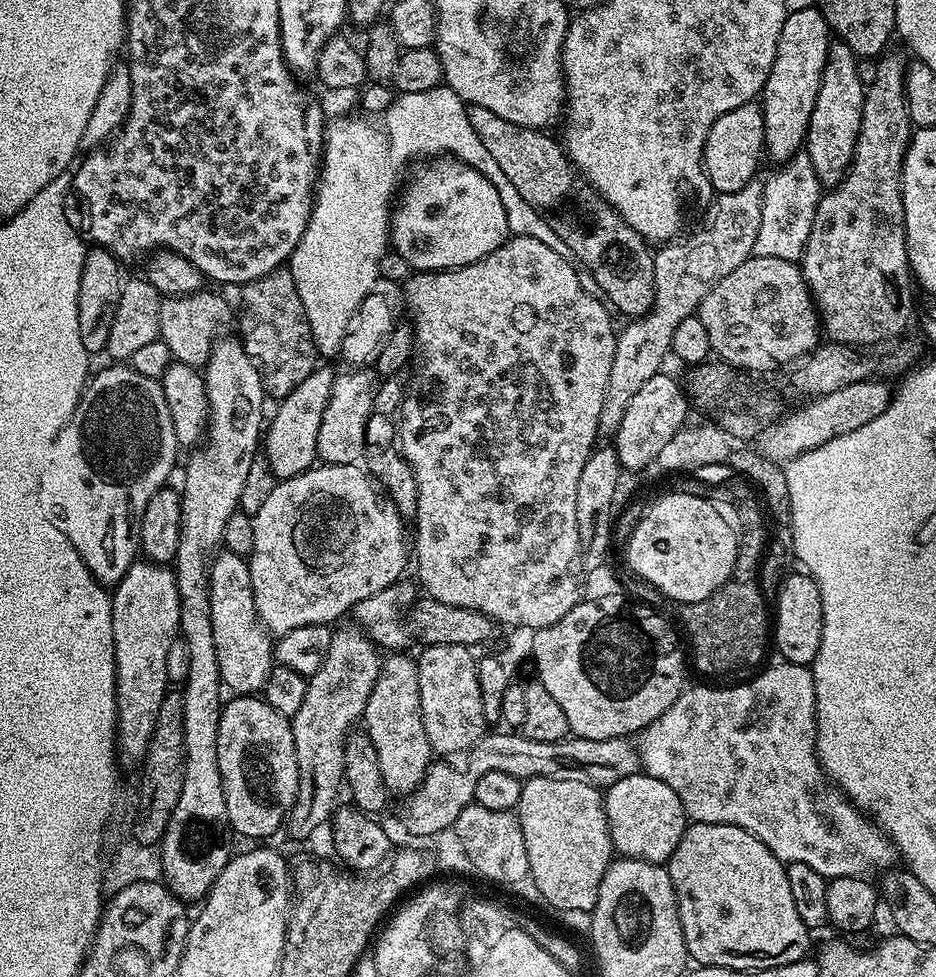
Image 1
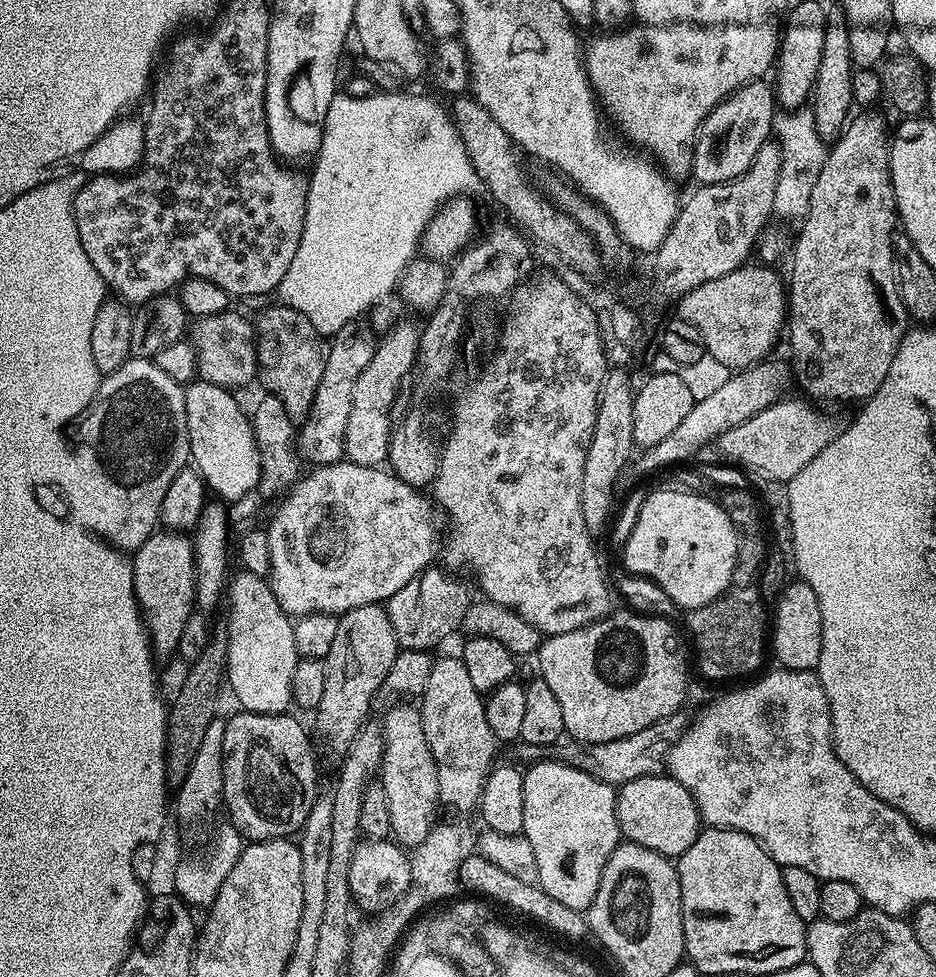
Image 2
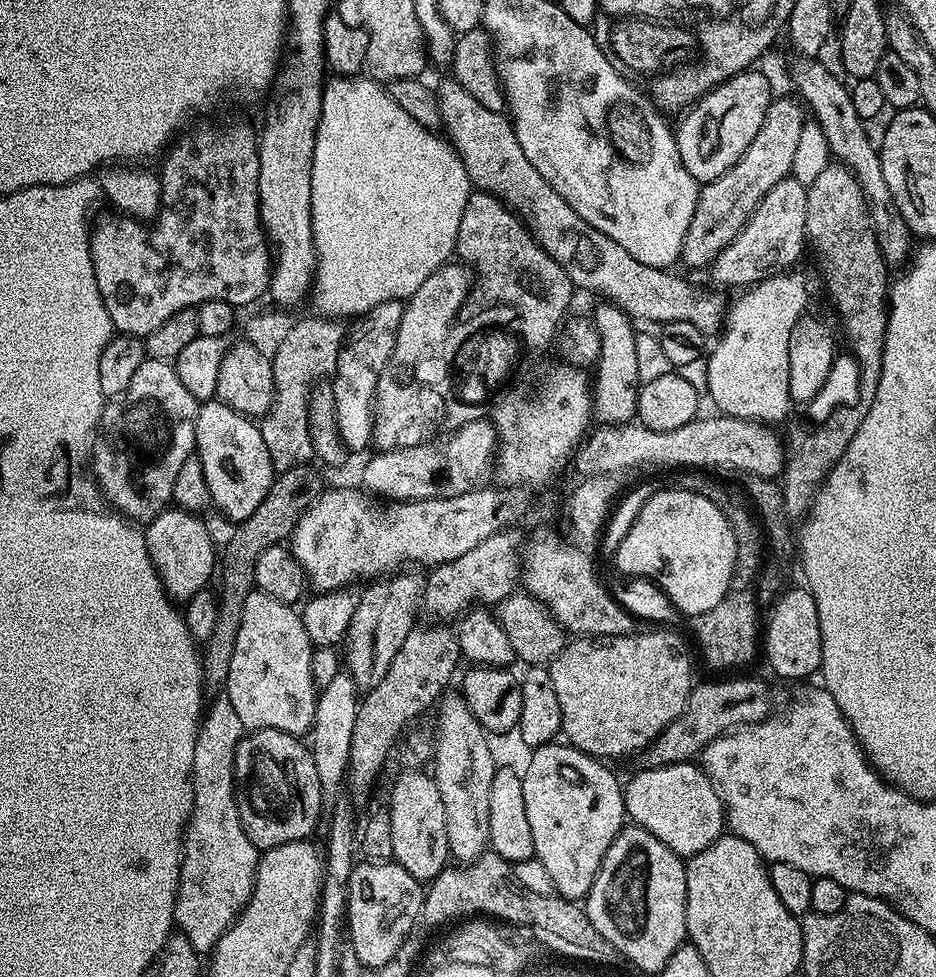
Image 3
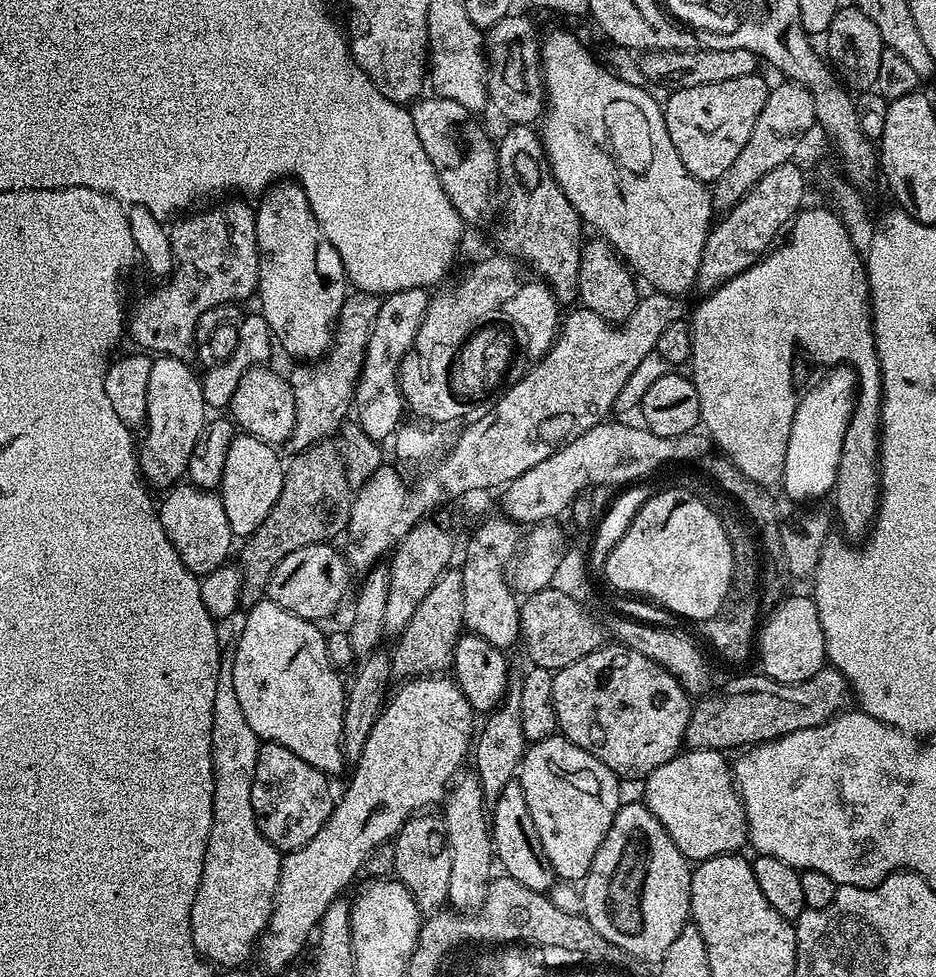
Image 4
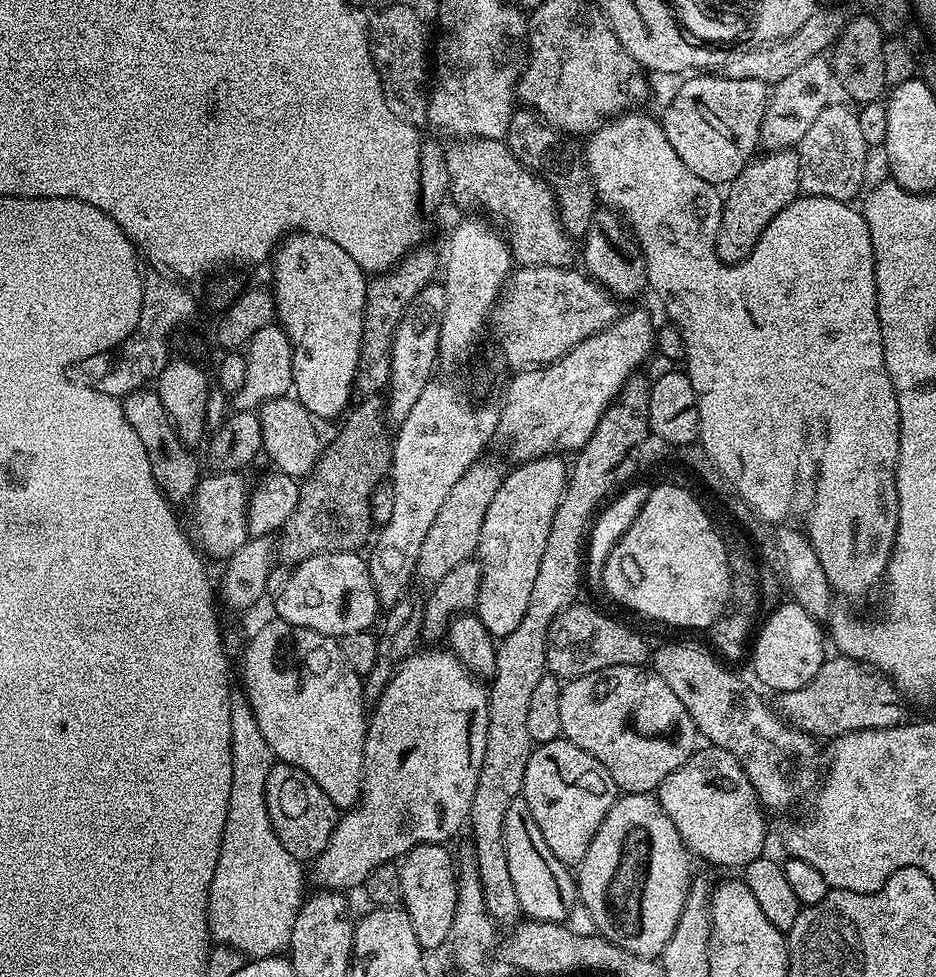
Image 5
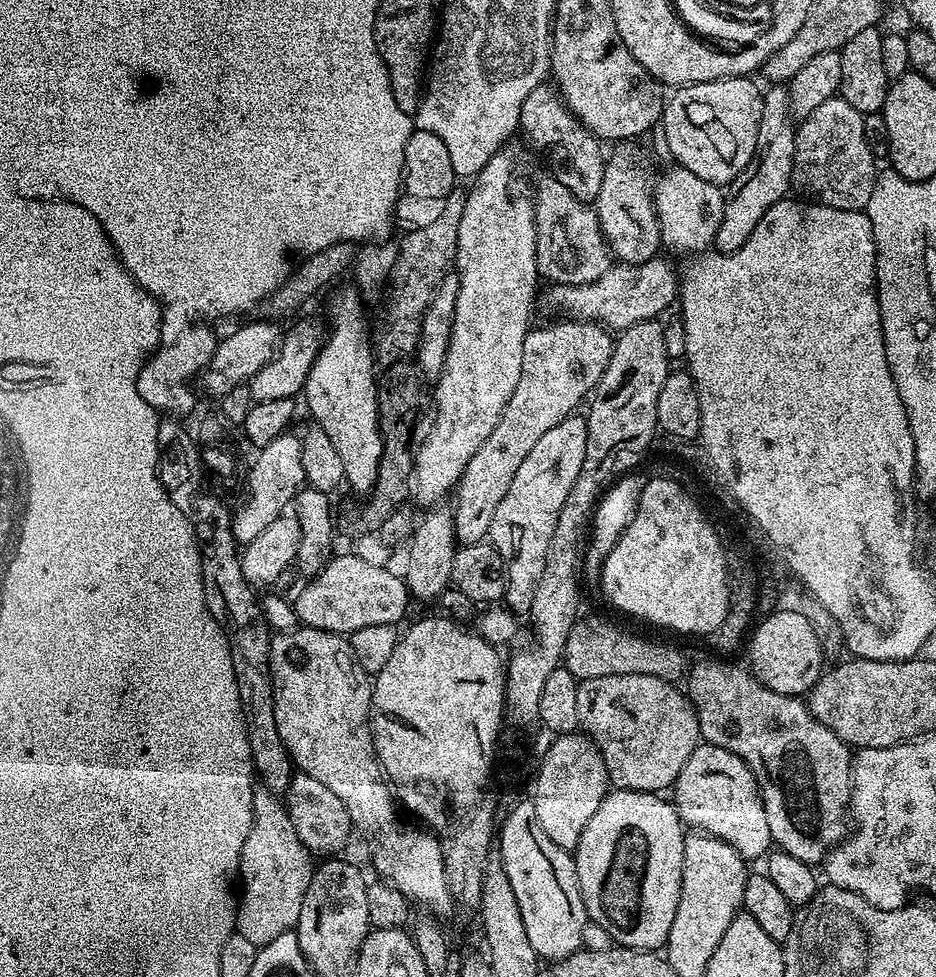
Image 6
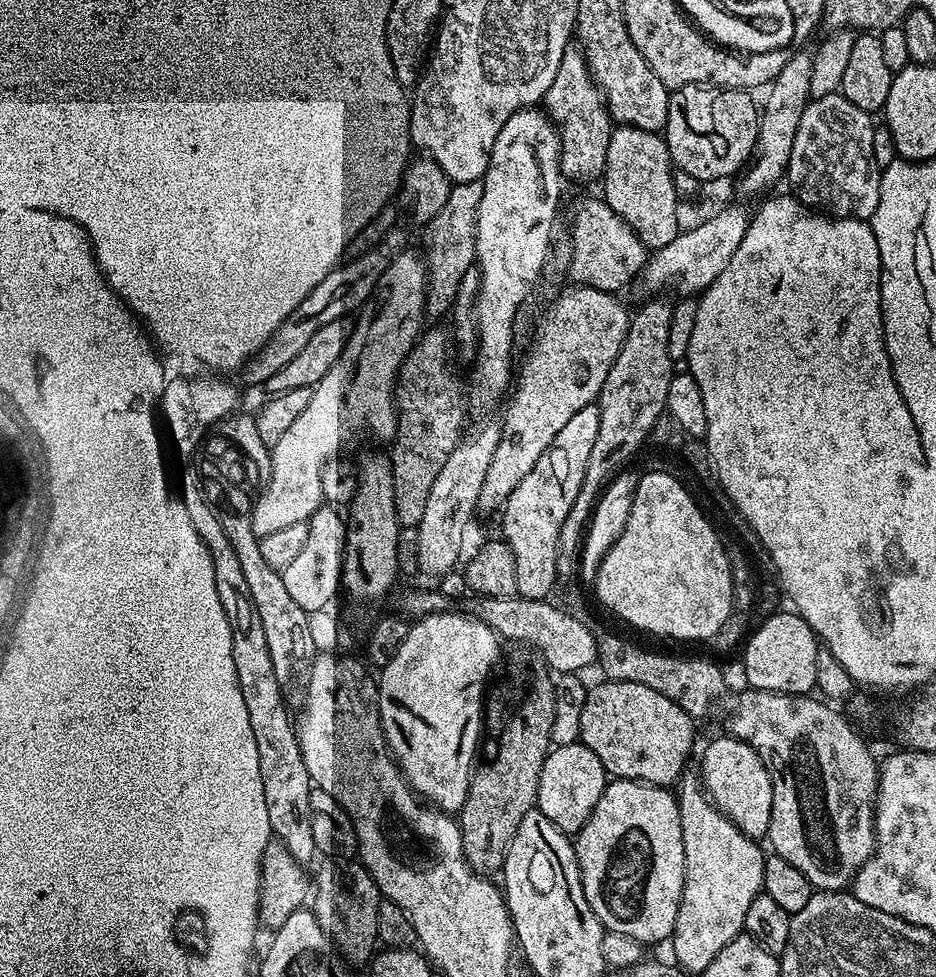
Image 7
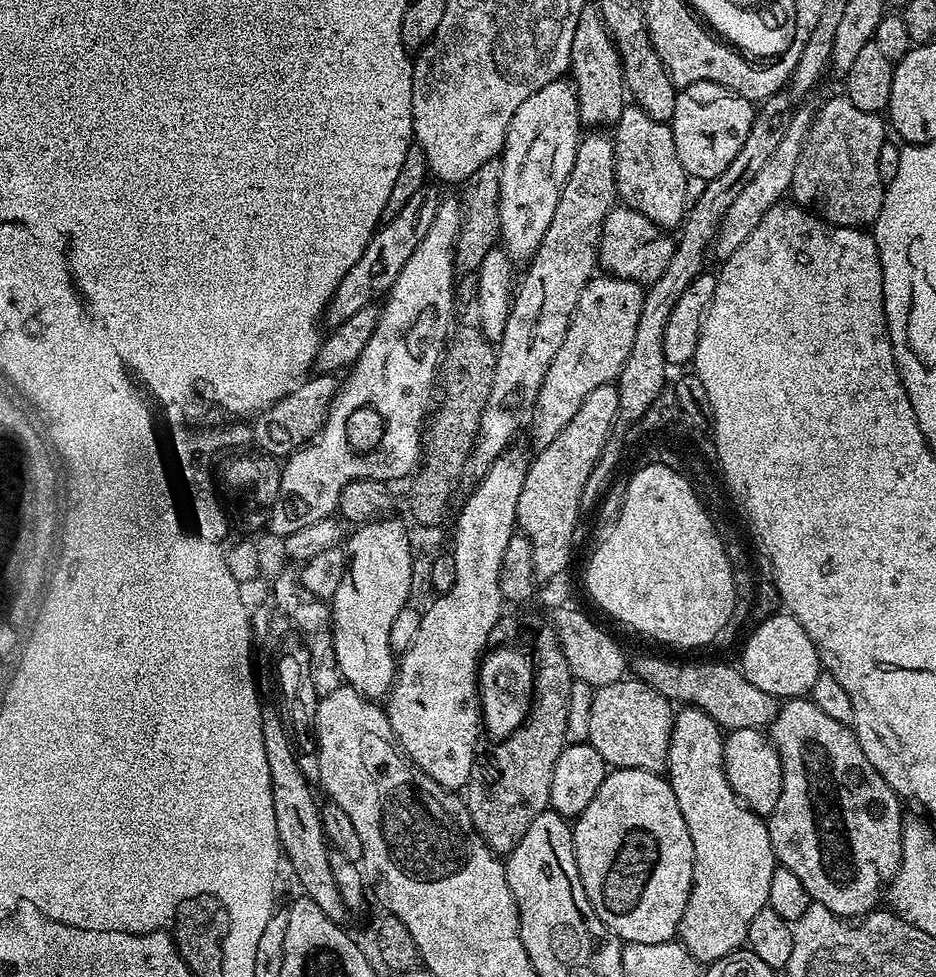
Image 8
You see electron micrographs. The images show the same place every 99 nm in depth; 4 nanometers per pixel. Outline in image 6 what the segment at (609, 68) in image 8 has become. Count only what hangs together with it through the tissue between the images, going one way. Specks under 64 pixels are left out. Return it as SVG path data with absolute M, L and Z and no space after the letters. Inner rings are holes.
M545 82L530 90L526 102L522 102L519 131L522 136L524 132L534 151L544 155L548 163L547 171L553 178L562 181L579 200L596 201L598 190L602 190L605 149L600 149L603 148L601 141L586 126L582 126L582 122L564 105L564 99L551 83Z

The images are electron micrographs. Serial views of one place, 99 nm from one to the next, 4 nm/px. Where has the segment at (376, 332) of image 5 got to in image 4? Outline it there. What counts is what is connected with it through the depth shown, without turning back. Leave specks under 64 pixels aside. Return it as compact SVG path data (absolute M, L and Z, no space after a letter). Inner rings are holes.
M359 290L349 291L344 299L342 310L336 319L332 346L324 353L319 362L311 366L296 366L290 375L292 393L294 394L294 430L292 437L286 442L287 447L292 447L293 453L304 452L312 444L319 444L320 441L329 439L333 433L340 428L343 421L349 415L356 398L356 384L362 374L362 366L366 358L366 346L370 342L370 334L374 322L378 318L381 297L374 292L361 292Z

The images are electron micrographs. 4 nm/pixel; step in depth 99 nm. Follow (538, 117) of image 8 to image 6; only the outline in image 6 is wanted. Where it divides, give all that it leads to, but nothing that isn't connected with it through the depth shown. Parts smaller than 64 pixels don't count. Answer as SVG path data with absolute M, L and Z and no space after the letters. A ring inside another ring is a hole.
M501 150L482 166L482 170L471 181L472 189L467 189L464 197L464 209L462 210L462 222L458 222L458 246L456 247L456 263L454 271L458 276L458 302L454 306L454 322L452 323L452 333L450 334L450 346L446 350L446 362L442 366L440 375L435 377L436 393L432 396L432 417L428 420L428 425L424 428L424 433L419 433L414 444L412 454L412 482L410 485L411 495L416 495L416 500L423 506L436 506L441 503L444 495L451 493L459 484L470 458L478 454L478 446L490 438L494 431L494 426L498 426L498 418L502 418L502 410L506 410L506 402L510 402L510 394L514 394L514 386L518 386L518 378L522 374L522 346L526 334L530 330L528 319L532 316L532 303L536 300L536 206L533 193L530 191L530 184L524 181L524 176L520 173L520 164L516 161L516 156L509 150Z

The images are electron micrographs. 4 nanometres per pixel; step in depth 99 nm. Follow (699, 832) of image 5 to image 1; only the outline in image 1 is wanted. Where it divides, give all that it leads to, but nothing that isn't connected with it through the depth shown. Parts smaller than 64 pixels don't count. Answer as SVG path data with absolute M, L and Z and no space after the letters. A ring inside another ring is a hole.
M638 771L614 782L603 793L613 849L621 857L663 865L674 854L689 826L682 802L666 782Z

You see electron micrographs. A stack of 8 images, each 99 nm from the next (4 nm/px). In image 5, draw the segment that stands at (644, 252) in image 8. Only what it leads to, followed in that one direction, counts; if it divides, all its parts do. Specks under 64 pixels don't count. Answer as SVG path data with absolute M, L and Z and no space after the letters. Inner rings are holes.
M468 138L463 142L452 142L442 153L451 202L453 200L460 208L473 208L476 211L473 213L493 216L488 217L493 221L508 220L506 239L517 265L566 268L573 263L573 241L560 227L551 188L535 172L522 166L518 158L514 158L504 140Z

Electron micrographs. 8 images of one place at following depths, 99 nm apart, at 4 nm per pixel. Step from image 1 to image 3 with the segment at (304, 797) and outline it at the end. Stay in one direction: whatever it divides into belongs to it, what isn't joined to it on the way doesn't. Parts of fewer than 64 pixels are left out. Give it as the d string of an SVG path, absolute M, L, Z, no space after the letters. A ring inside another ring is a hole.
M400 570L387 578L377 579L367 585L368 589L360 592L358 610L354 610L354 618L350 622L350 630L346 637L346 671L352 675L357 689L367 690L378 686L382 682L386 670L390 670L390 662L394 662L394 654L398 654L398 649L402 647L402 642L406 642L406 634L410 634L413 628L417 627L416 611L419 613L422 608L424 598L423 575L419 576L416 570Z

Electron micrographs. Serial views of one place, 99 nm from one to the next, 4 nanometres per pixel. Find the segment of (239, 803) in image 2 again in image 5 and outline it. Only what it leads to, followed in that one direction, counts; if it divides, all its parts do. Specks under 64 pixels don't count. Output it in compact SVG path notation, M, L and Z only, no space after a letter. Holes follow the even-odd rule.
M273 763L266 778L266 806L270 810L270 822L274 826L274 834L278 834L278 842L290 850L294 859L311 862L320 855L326 842L330 842L336 828L338 809L310 774L289 764Z

